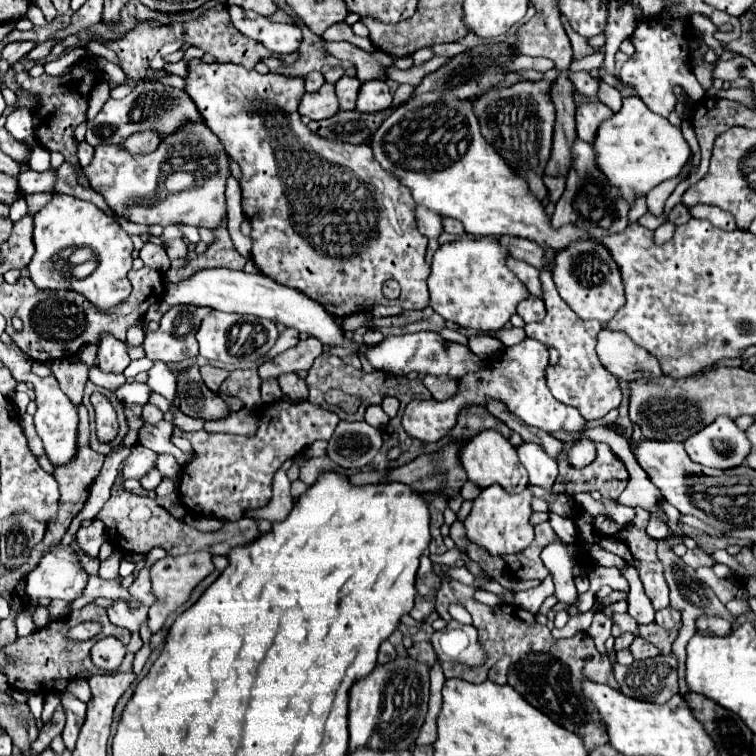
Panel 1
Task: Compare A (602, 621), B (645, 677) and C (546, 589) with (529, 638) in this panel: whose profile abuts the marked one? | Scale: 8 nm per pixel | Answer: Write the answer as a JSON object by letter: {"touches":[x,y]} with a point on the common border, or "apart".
{"A":{"touches":[595,643]},"B":{"touches":[614,677]},"C":{"touches":[523,609]}}

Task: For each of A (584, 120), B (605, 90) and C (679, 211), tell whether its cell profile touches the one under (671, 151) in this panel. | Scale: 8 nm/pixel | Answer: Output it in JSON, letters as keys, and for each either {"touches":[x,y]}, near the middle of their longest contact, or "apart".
{"A":{"touches":[601,125]},"B":{"touches":[621,105]},"C":"apart"}

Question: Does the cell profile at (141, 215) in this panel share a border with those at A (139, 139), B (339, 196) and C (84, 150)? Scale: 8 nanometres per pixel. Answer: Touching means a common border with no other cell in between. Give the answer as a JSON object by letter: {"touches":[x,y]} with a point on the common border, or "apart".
{"A":{"touches":[142,152]},"B":{"touches":[218,139]},"C":{"touches":[91,159]}}

